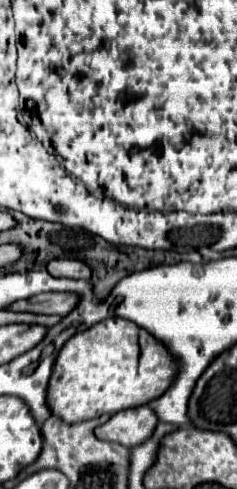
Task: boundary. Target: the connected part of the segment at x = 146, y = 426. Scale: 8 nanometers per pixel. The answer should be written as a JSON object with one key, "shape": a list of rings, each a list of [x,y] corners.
{"shape":[[[143,405],[115,413],[105,425],[95,429],[95,435],[99,439],[115,441],[131,449],[149,439],[155,425],[157,425],[155,413],[149,409],[149,405]]]}

